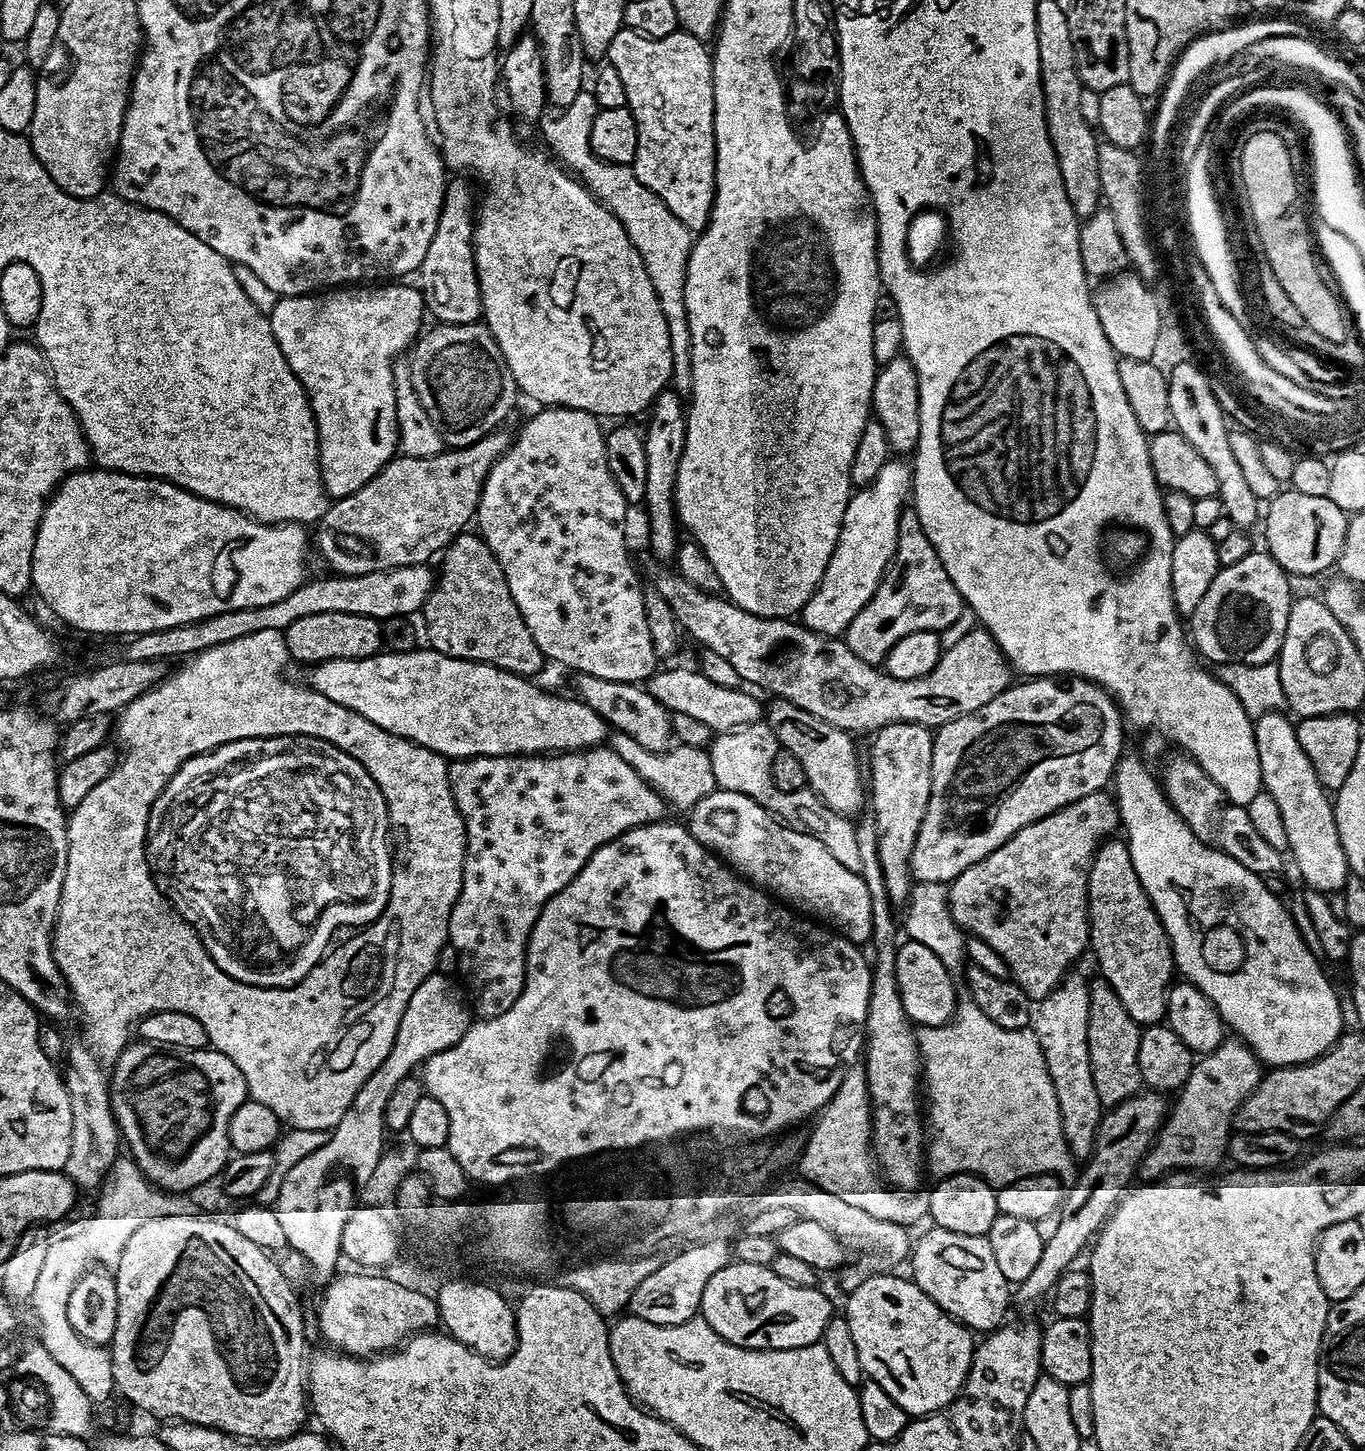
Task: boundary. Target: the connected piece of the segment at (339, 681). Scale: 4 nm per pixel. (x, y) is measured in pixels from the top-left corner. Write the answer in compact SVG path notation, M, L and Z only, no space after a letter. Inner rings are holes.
M427 646L413 647L410 652L381 650L361 660L323 660L321 664L311 665L309 672L312 673L306 677L308 687L318 694L326 694L330 702L338 702L338 706L362 714L362 718L374 722L374 726L382 726L382 730L420 744L449 761L470 760L473 756L582 752L603 745L608 732L610 736L610 725L578 698L551 696L532 684L536 682L531 679L515 676L492 664L450 658Z

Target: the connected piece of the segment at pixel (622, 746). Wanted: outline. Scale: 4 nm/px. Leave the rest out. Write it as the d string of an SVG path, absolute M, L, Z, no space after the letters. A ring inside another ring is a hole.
M616 732L615 739L614 747L618 758L622 758L626 766L632 766L637 774L671 807L673 804L676 808L691 810L702 798L717 791L714 782L714 766L710 766L710 758L705 749L677 743L669 747L666 752L651 752L646 750L646 746L638 746L638 742L630 738L630 734Z

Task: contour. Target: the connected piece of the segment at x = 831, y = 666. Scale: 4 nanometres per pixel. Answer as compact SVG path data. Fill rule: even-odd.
M645 552L640 560L638 558L638 562L644 568L643 575L653 578L652 587L668 602L685 635L687 632L699 643L699 647L715 652L727 660L743 683L748 682L770 690L773 697L790 701L799 709L814 714L816 718L822 718L824 722L830 722L831 725L853 734L872 734L886 725L902 721L926 725L931 729L939 728L956 717L986 706L987 702L1011 687L1014 680L1012 667L1005 659L1004 652L988 630L980 626L973 628L966 638L960 638L957 643L949 645L941 653L938 666L930 674L923 675L922 678L898 679L875 665L862 662L843 639L819 635L801 623L785 617L750 614L721 595L710 595L697 588L678 571L671 567L668 569L667 565L656 560L651 553Z

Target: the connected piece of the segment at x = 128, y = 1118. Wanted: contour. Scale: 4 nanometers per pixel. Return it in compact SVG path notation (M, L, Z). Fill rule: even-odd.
M143 1042L129 1043L128 1047L120 1053L115 1064L110 1068L110 1095L112 1097L112 1113L116 1119L116 1126L120 1130L123 1143L126 1145L127 1155L131 1156L134 1163L140 1168L140 1173L148 1179L149 1184L155 1184L157 1188L171 1192L173 1194L188 1194L199 1184L204 1184L207 1180L212 1180L221 1175L224 1165L230 1159L230 1149L232 1143L228 1137L228 1127L230 1118L234 1118L234 1110L242 1106L244 1100L249 1099L246 1078L242 1078L242 1070L226 1058L226 1054L217 1052L215 1048L209 1046L202 1050L182 1050L181 1048L161 1048L159 1044L145 1044Z

